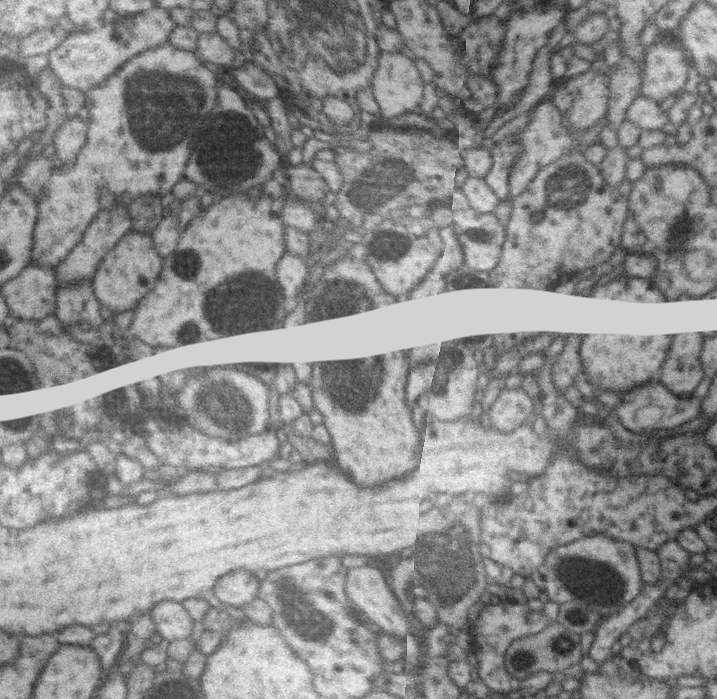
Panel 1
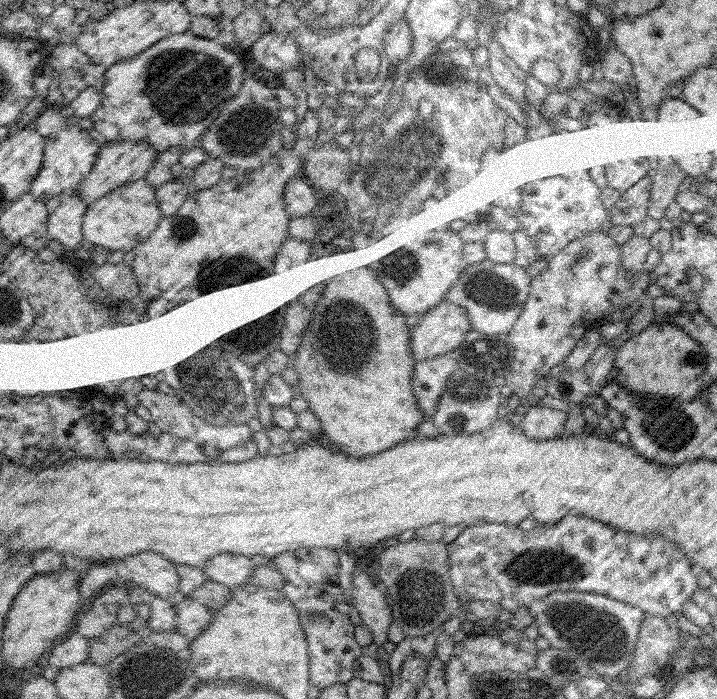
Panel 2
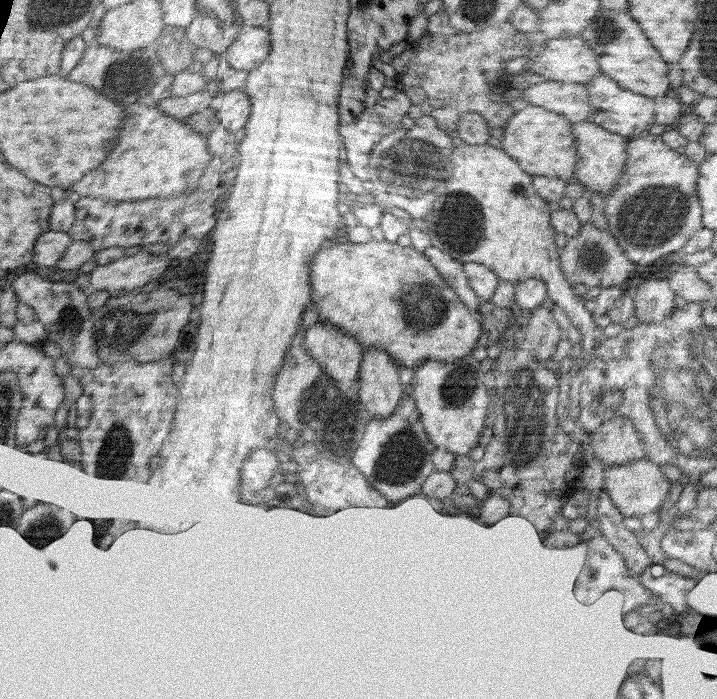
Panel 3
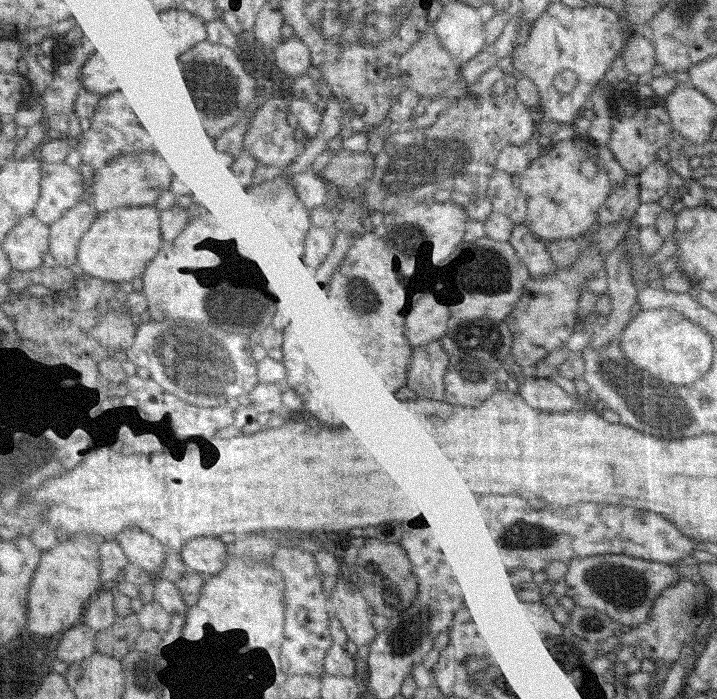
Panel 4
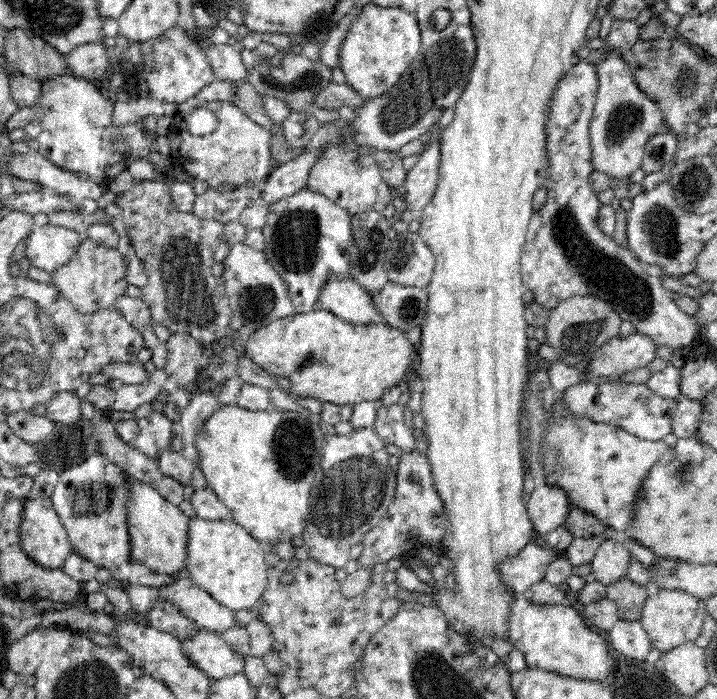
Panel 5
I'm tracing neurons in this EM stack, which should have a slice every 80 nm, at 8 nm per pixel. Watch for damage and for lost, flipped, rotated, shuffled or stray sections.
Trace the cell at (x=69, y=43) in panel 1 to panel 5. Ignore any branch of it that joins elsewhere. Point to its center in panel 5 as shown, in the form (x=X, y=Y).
(x=43, y=535)

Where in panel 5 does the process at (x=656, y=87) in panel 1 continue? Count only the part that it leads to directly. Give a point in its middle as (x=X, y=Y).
(x=150, y=15)

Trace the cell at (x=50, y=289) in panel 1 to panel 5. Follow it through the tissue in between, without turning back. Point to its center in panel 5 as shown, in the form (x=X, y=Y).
(x=207, y=648)

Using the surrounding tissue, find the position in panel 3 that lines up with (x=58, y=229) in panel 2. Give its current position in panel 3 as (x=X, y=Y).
(x=538, y=87)

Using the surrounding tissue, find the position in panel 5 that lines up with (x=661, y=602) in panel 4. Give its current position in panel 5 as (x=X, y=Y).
(x=642, y=87)

